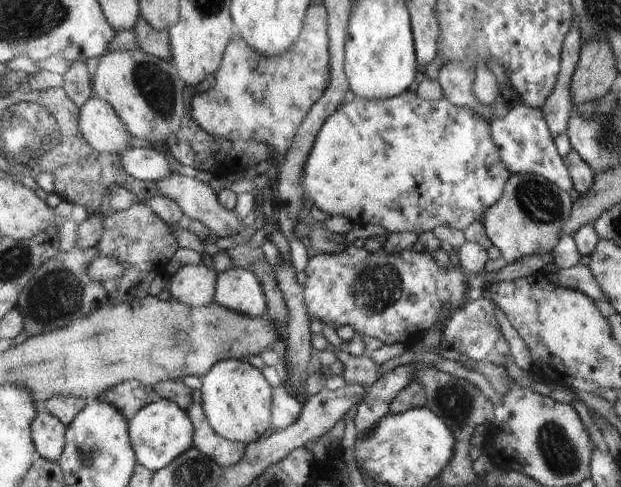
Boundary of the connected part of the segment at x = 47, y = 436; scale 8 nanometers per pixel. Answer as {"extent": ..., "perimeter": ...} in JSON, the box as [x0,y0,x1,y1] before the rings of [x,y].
{"extent":[32,403,67,463],"perimeter":[[[37,403],[39,415],[32,425],[33,438],[39,455],[53,462],[60,463],[67,446],[67,426],[60,417],[48,411],[47,403]]]}

